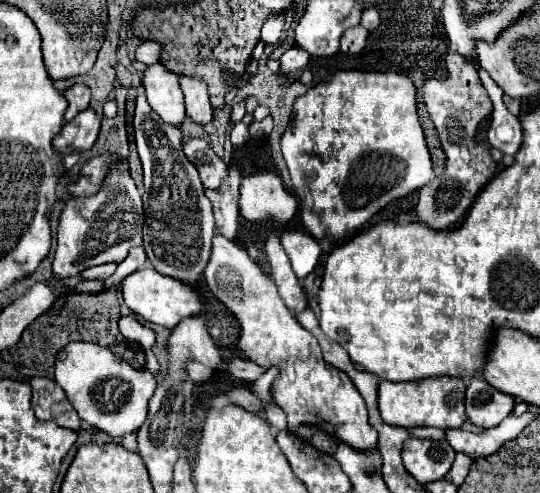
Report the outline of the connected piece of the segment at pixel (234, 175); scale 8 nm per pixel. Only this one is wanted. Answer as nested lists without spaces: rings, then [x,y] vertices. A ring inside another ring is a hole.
[[[236,165],[228,167],[228,181],[224,181],[222,189],[218,191],[206,191],[206,197],[212,203],[212,211],[216,217],[218,231],[234,239],[238,235],[238,187],[240,187],[240,171]]]

